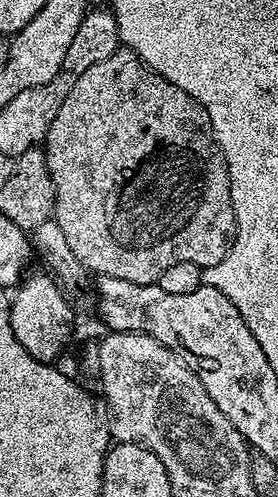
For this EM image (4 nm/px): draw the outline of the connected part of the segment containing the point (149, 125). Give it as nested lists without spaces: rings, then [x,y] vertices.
[[[123,47],[116,49],[110,59],[102,59],[102,63],[94,63],[74,83],[70,95],[66,95],[66,103],[58,107],[58,115],[54,115],[54,123],[50,123],[50,131],[42,142],[46,167],[50,171],[50,179],[54,183],[56,196],[56,212],[54,218],[74,255],[81,261],[89,274],[100,277],[126,279],[126,283],[139,285],[155,285],[160,280],[162,271],[166,271],[173,263],[194,263],[201,270],[212,269],[214,263],[222,263],[226,259],[228,248],[236,238],[236,220],[234,207],[230,199],[230,179],[224,156],[220,150],[220,142],[212,134],[212,122],[208,120],[206,111],[182,87],[174,87],[170,79],[162,79],[151,67],[145,65],[132,49]]]

